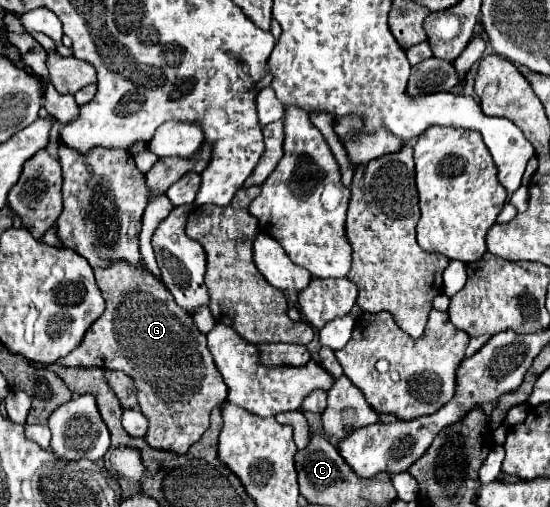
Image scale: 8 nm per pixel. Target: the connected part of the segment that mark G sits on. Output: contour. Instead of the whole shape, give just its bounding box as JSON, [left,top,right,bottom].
[58,260,228,454]

